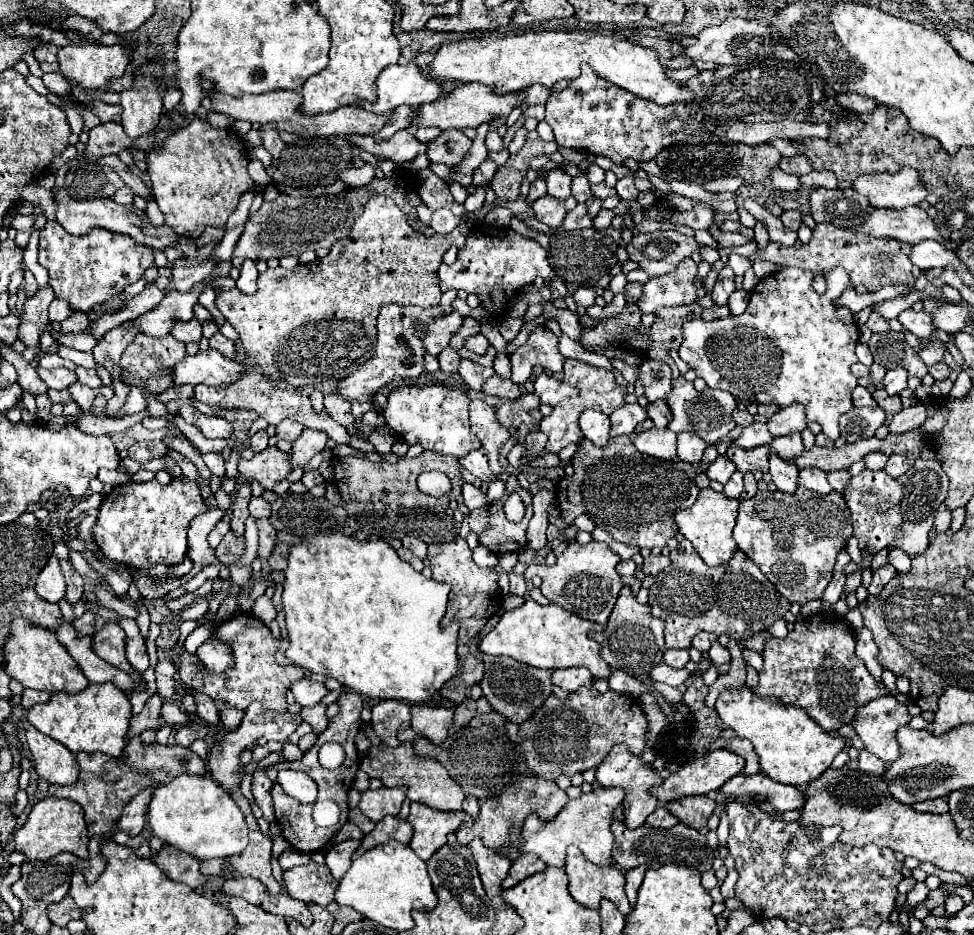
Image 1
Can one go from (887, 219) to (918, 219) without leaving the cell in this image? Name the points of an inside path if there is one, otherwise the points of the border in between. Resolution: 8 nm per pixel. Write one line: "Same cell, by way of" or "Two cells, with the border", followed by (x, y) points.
Same cell, by way of (906, 218)

